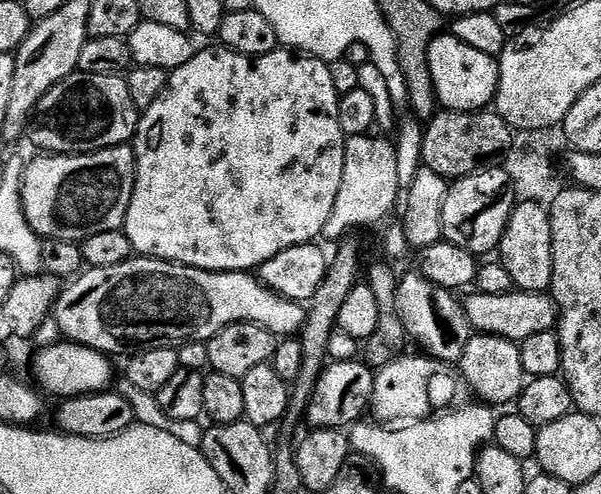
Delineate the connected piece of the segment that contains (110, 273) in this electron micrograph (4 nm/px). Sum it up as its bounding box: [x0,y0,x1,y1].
[54,257,306,357]

